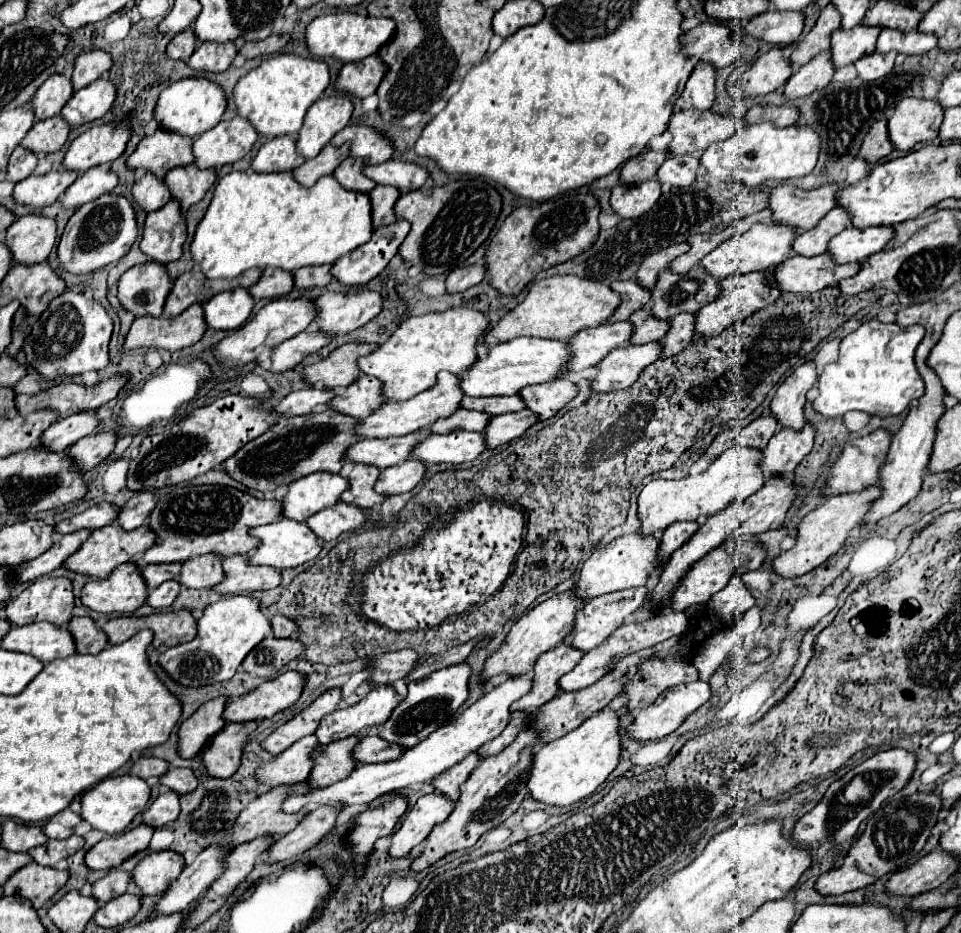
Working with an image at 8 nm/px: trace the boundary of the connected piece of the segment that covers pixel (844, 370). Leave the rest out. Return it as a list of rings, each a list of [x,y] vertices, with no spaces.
[[[878,319],[862,323],[842,339],[838,361],[826,365],[820,373],[818,397],[812,401],[814,409],[826,417],[844,417],[844,413],[854,409],[878,417],[902,413],[910,401],[924,395],[924,381],[914,363],[916,347],[924,335],[926,329],[922,325],[900,327]]]

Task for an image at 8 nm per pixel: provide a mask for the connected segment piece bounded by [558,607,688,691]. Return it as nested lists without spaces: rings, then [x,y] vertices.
[[[639,608],[631,616],[631,620],[628,623],[624,623],[622,627],[618,627],[614,631],[612,637],[608,637],[600,647],[588,651],[582,661],[570,671],[566,673],[562,679],[560,679],[560,687],[562,691],[578,691],[578,689],[584,689],[584,687],[590,687],[592,683],[596,683],[598,679],[602,679],[608,671],[614,671],[616,663],[622,661],[626,655],[632,655],[640,649],[646,649],[646,647],[654,647],[666,639],[670,639],[672,635],[680,635],[684,633],[684,629],[688,629],[688,619],[684,613],[674,613],[674,611],[668,611],[666,613],[658,613],[656,617],[650,617],[646,609]]]

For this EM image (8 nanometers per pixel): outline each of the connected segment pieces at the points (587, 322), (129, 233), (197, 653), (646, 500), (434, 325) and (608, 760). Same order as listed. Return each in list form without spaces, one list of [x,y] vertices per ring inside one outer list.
[[[554,275],[542,281],[536,281],[526,299],[506,313],[496,327],[492,327],[484,341],[488,345],[506,343],[518,337],[544,337],[544,339],[572,339],[586,327],[600,327],[608,323],[614,311],[620,305],[620,295],[608,285],[602,285],[592,279],[578,275]]]
[[[102,195],[92,203],[82,205],[70,217],[58,243],[60,267],[72,275],[86,275],[120,261],[136,241],[136,217],[132,203],[120,195]]]
[[[234,595],[208,605],[198,617],[198,635],[190,643],[182,643],[164,651],[158,663],[174,681],[188,687],[228,681],[234,677],[244,657],[270,633],[270,619],[264,615],[260,601],[248,595]]]
[[[730,447],[724,451],[704,473],[688,475],[676,481],[656,479],[644,485],[638,497],[638,517],[642,521],[642,533],[654,533],[674,521],[704,521],[710,515],[726,509],[734,501],[746,501],[764,485],[764,473],[760,461],[764,453],[756,447]]]
[[[454,307],[442,313],[410,317],[374,353],[358,359],[358,367],[362,373],[378,377],[384,383],[388,399],[404,401],[418,395],[420,391],[432,389],[440,371],[468,371],[468,367],[472,367],[472,363],[478,359],[476,345],[478,339],[488,331],[488,327],[488,317],[482,311],[468,307]]]
[[[604,707],[602,711],[586,719],[578,729],[542,745],[540,749],[536,749],[536,759],[528,779],[528,793],[534,799],[550,805],[572,805],[588,797],[618,767],[622,753],[620,735],[622,719],[618,711]]]

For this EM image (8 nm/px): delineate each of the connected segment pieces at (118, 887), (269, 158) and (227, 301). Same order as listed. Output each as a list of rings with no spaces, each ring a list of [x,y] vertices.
[[[112,869],[106,877],[102,877],[100,881],[94,883],[92,895],[104,905],[110,899],[120,897],[122,893],[126,893],[128,883],[132,883],[132,873],[128,873],[124,869]]]
[[[284,135],[284,139],[270,139],[260,147],[258,155],[252,161],[252,171],[284,173],[300,167],[302,163],[304,157],[298,155],[294,139],[290,135]]]
[[[248,289],[218,293],[204,305],[204,321],[214,331],[232,331],[232,329],[238,329],[246,323],[252,307],[254,307],[254,299],[248,295]]]

